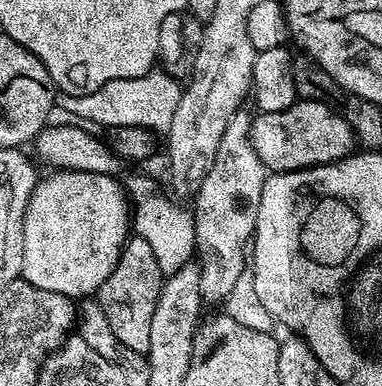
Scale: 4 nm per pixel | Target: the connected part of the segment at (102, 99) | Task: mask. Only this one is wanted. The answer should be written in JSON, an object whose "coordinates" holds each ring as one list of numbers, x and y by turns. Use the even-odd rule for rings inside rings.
{"coordinates":[[152,71,137,79,113,79,113,83,105,83,105,87,101,87,89,95,59,93,58,108,60,110,63,108,65,112,75,116,72,118,83,123,90,123,92,126,107,125,106,127,111,129,145,127,156,135,165,135,173,123,177,103,181,103,183,89,169,74,159,72],[87,121,92,121,92,123]]}

